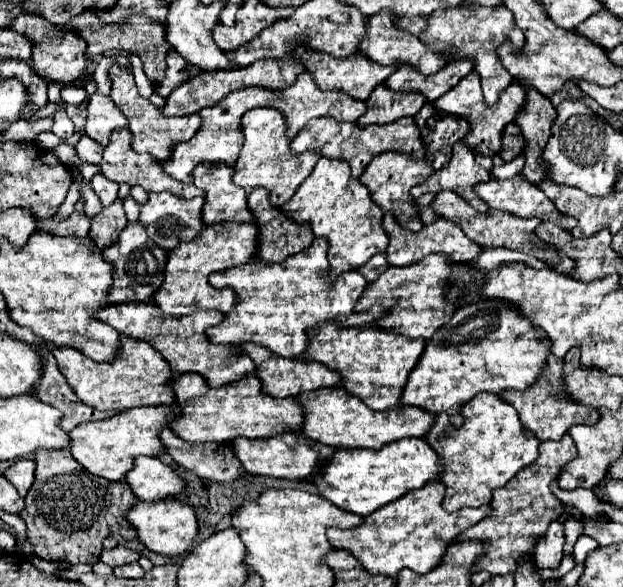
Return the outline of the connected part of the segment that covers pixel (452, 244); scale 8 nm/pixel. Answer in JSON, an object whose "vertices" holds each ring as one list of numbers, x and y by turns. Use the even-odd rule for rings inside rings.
{"vertices":[[389,213,383,215,383,229,389,237,389,247,387,247,387,261,389,265,409,265,413,261,419,261,425,255,431,253,445,253,447,259,451,259,453,263,465,263,473,257,477,257,481,253,481,247,477,243,473,243,469,237,465,237,465,233,461,233,461,229,457,225,453,225,453,221,445,221,443,217,437,219,437,223,423,227,417,233,409,233,409,229,401,229,401,225,397,225,397,221,393,221,393,217,389,217]]}

